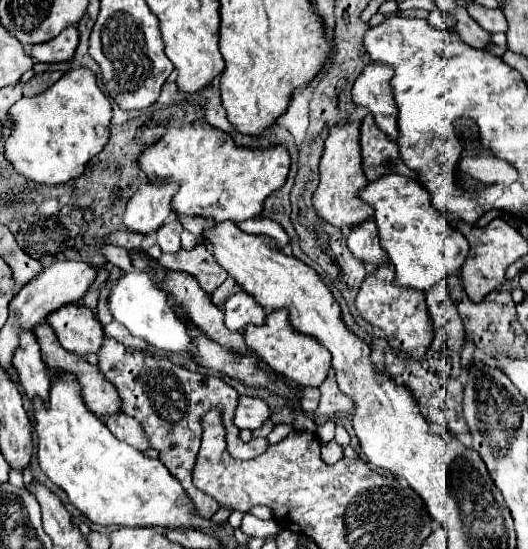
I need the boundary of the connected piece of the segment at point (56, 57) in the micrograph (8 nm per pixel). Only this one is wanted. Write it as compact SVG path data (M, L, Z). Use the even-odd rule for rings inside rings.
M67 27L65 31L61 31L55 39L49 39L49 43L39 43L35 47L25 47L27 55L33 57L33 61L41 61L41 63L61 63L61 61L69 61L77 49L77 41L79 41L79 31L77 27Z

